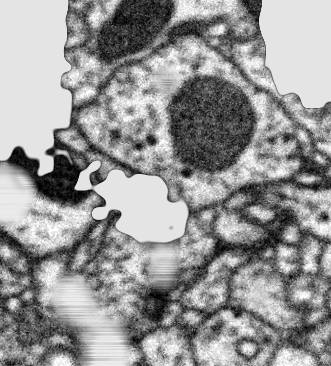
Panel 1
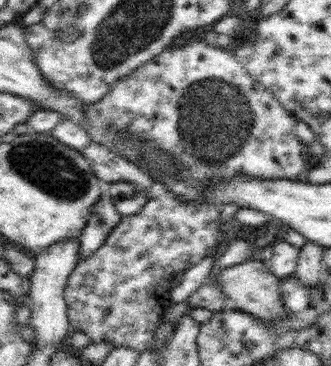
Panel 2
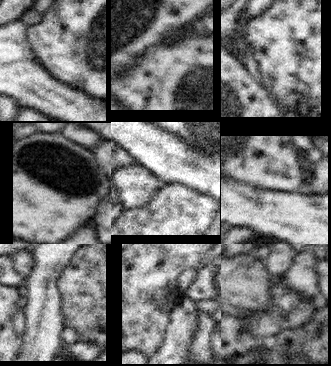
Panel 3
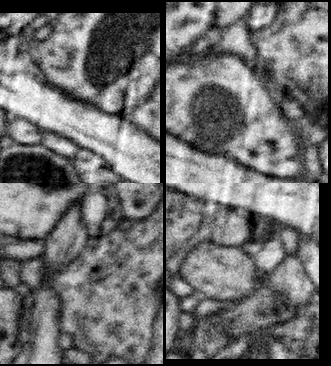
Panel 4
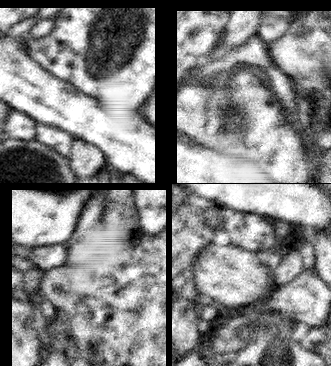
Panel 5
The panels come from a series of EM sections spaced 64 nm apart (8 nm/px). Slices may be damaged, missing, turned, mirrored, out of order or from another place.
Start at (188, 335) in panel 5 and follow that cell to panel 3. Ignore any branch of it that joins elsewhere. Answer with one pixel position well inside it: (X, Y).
(183, 320)

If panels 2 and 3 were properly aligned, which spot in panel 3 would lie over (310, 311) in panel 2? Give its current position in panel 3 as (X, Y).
(307, 309)

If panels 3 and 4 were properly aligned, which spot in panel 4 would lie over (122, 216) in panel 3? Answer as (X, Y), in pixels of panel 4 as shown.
(120, 223)

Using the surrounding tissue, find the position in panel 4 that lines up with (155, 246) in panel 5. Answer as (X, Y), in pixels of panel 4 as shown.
(140, 236)

